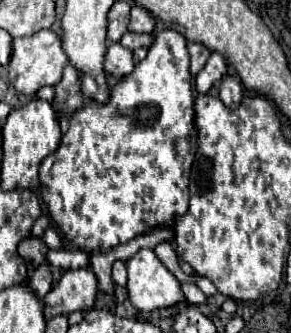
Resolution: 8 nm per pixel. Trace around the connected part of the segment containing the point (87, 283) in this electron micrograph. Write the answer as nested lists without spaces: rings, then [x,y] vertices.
[[[88,269],[66,271],[62,279],[48,291],[44,301],[44,317],[70,315],[72,311],[88,311],[98,293],[96,275]]]

